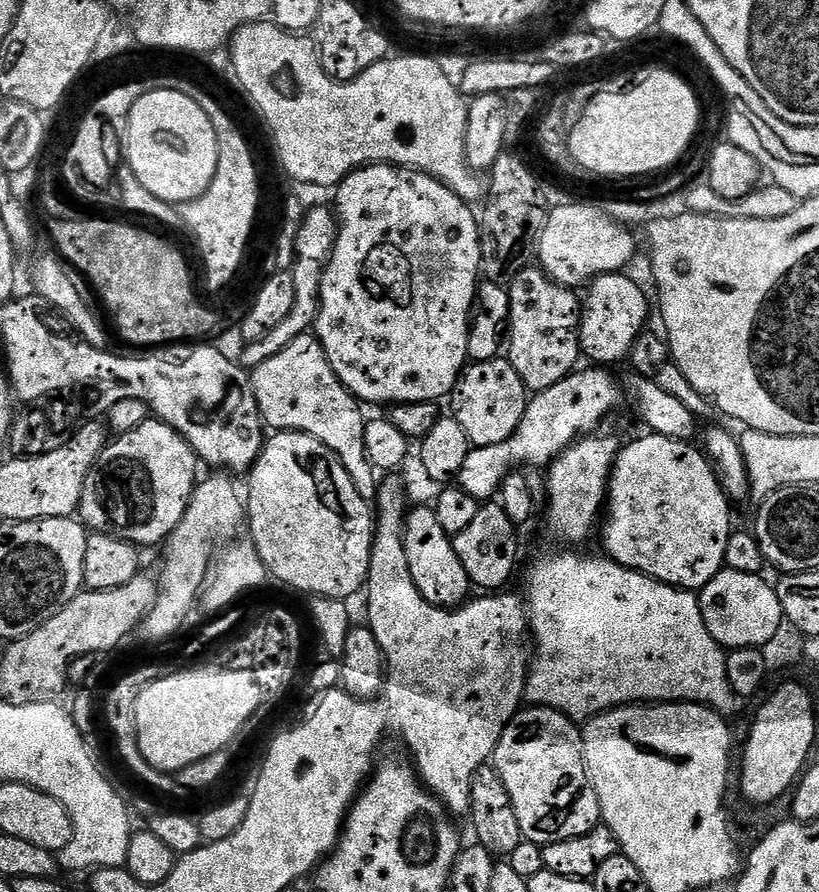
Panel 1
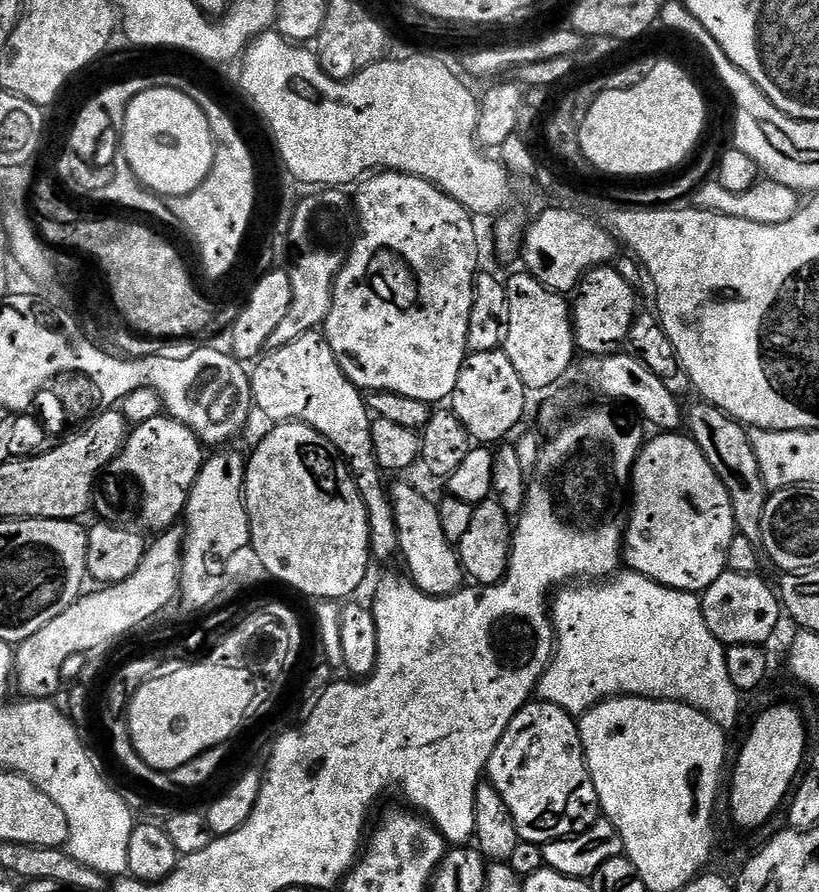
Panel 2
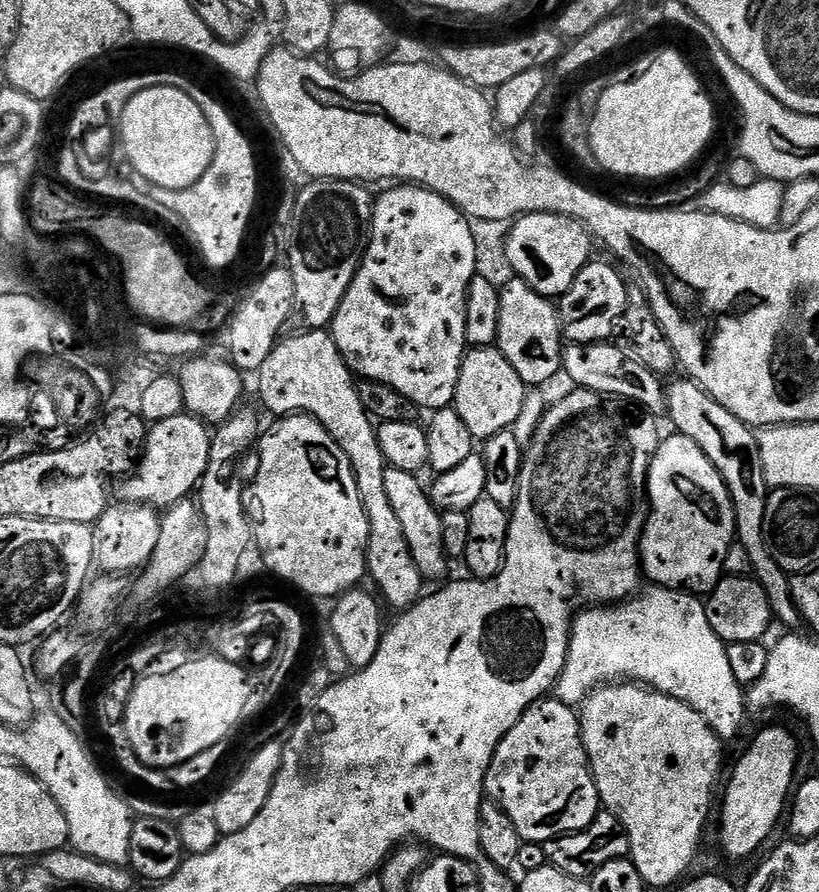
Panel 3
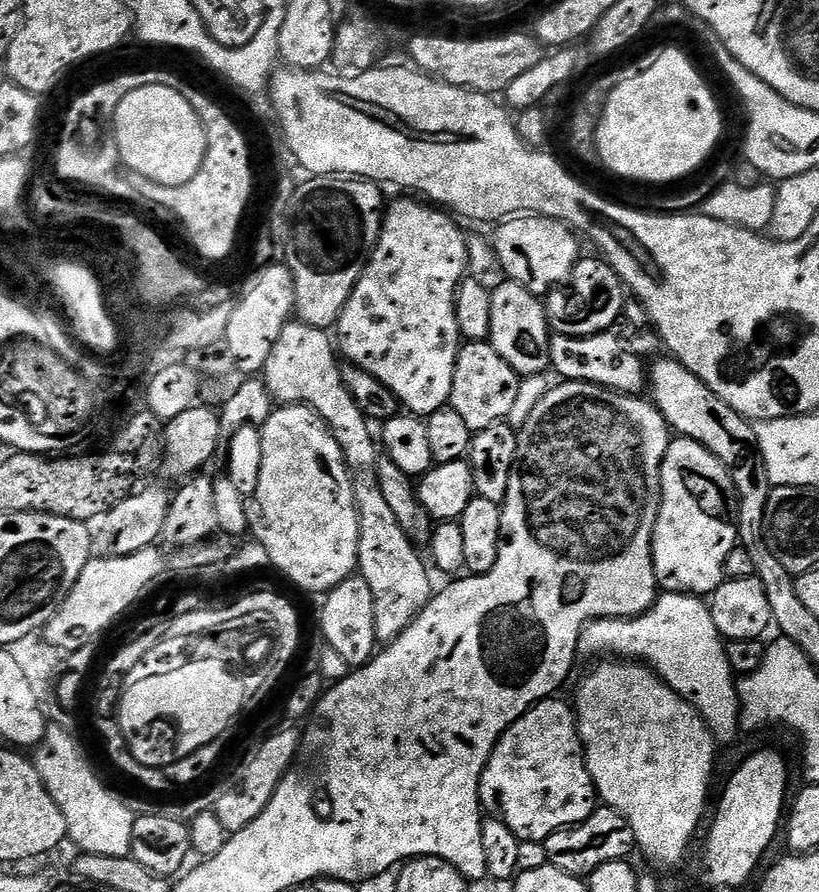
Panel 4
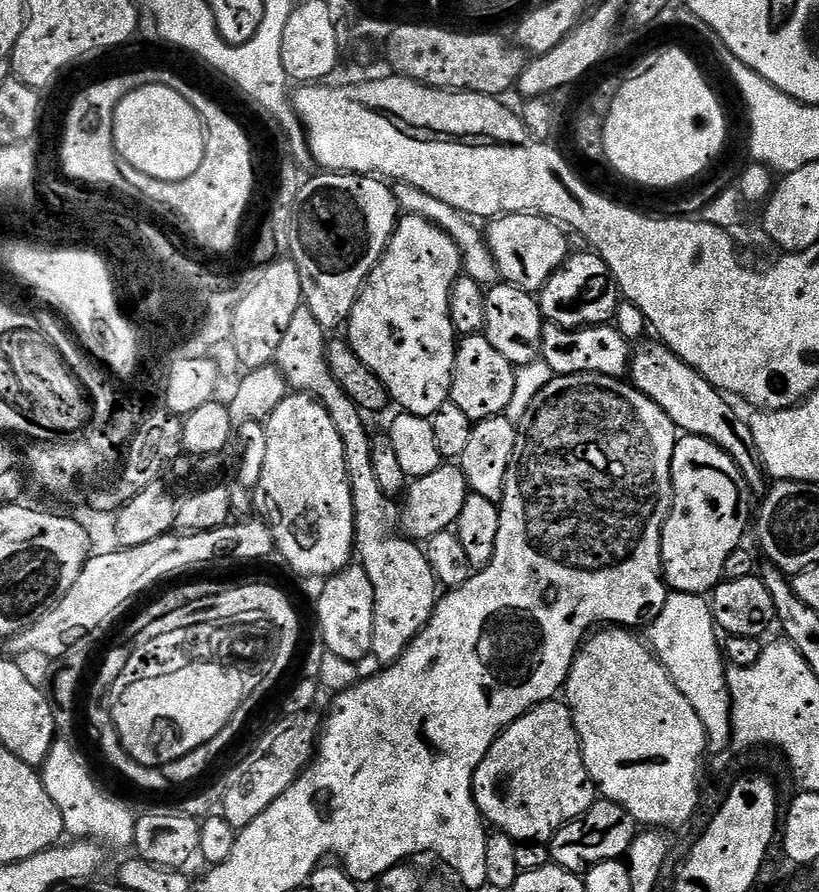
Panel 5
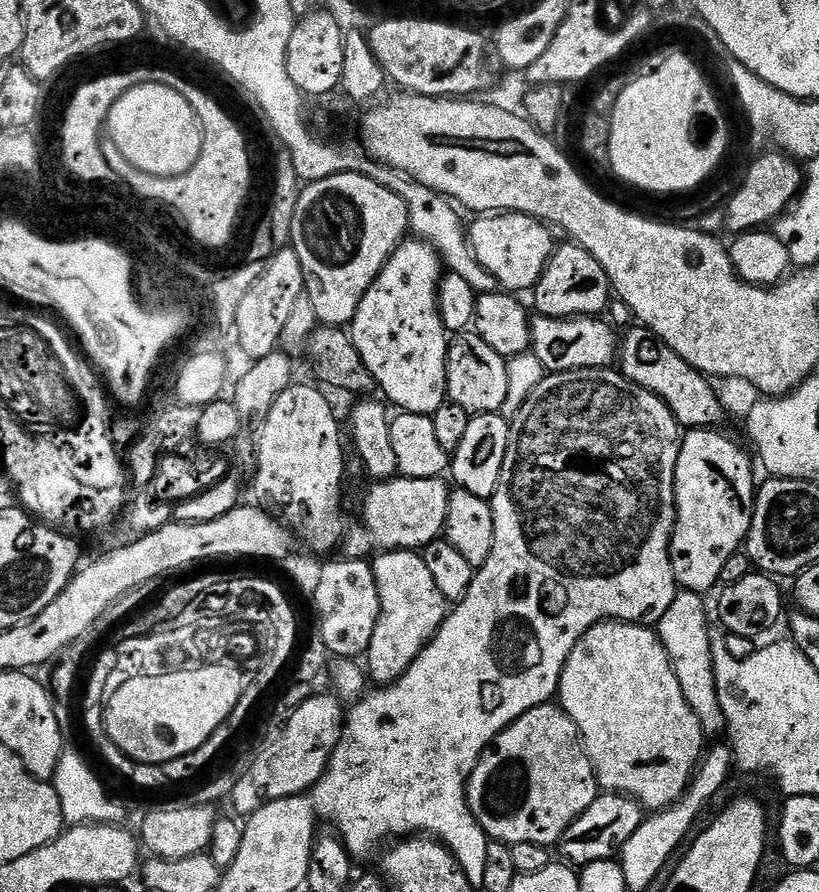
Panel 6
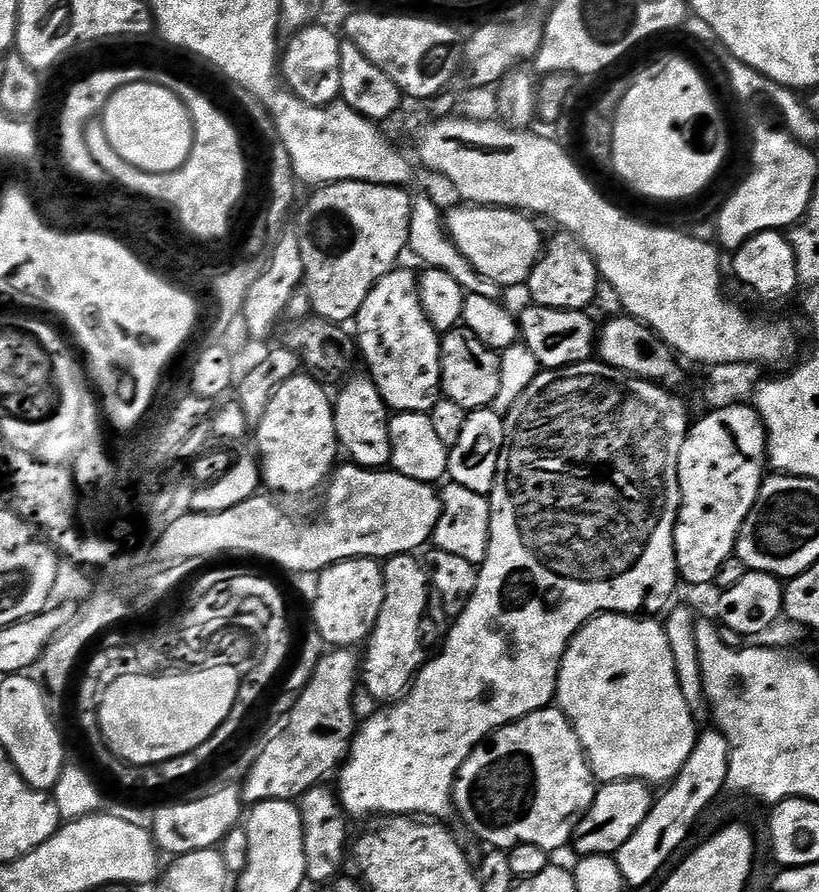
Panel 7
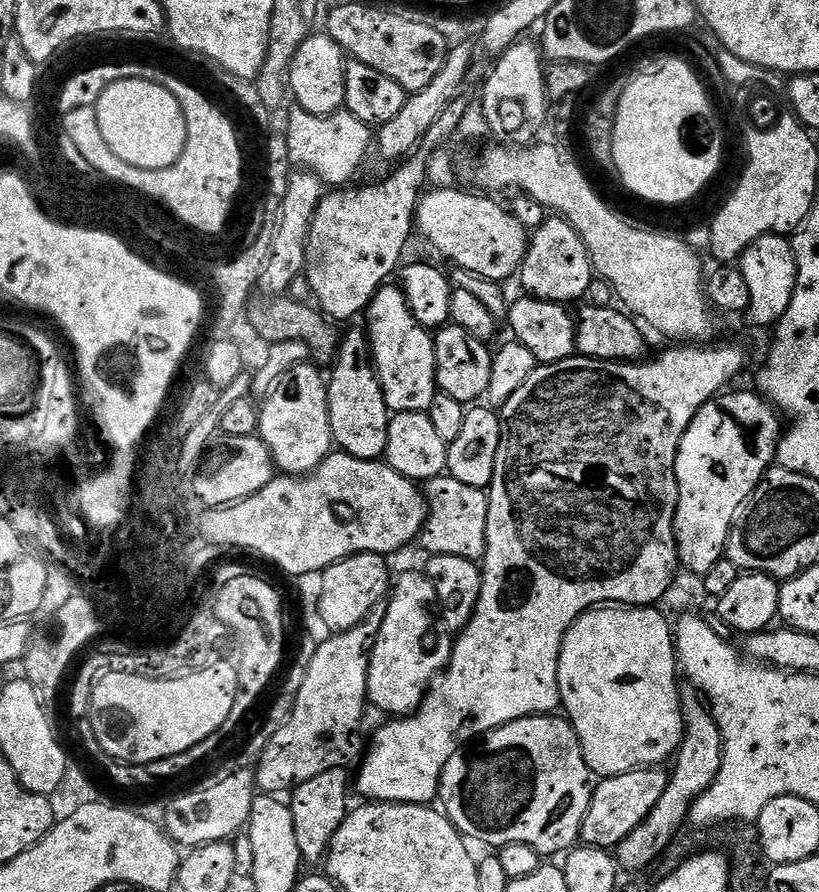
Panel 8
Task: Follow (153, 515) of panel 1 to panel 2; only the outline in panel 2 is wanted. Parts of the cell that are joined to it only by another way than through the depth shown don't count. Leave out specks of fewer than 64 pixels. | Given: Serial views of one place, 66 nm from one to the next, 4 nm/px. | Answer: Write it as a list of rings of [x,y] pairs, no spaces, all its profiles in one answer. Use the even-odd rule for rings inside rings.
[[[161,414],[129,431],[123,450],[108,463],[93,493],[94,512],[112,525],[149,528],[152,534],[171,529],[188,507],[188,495],[206,459],[205,445],[182,422]]]

